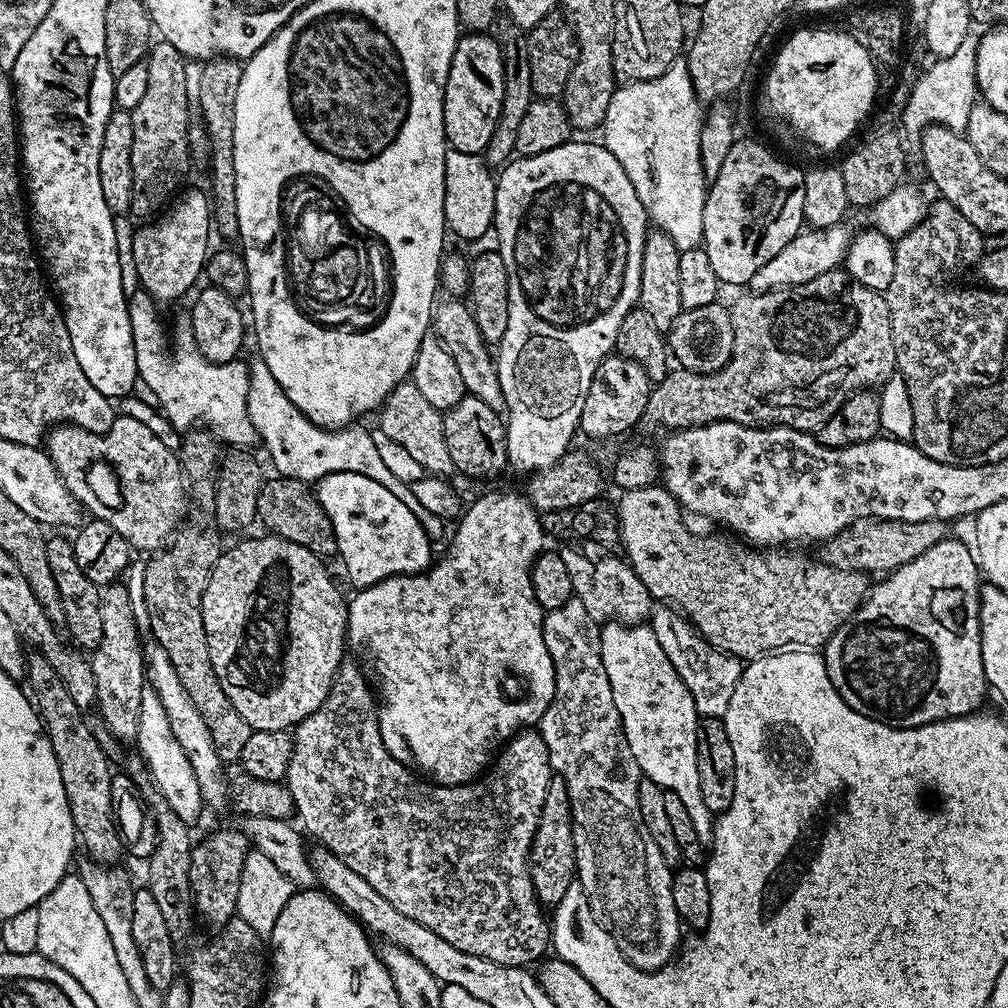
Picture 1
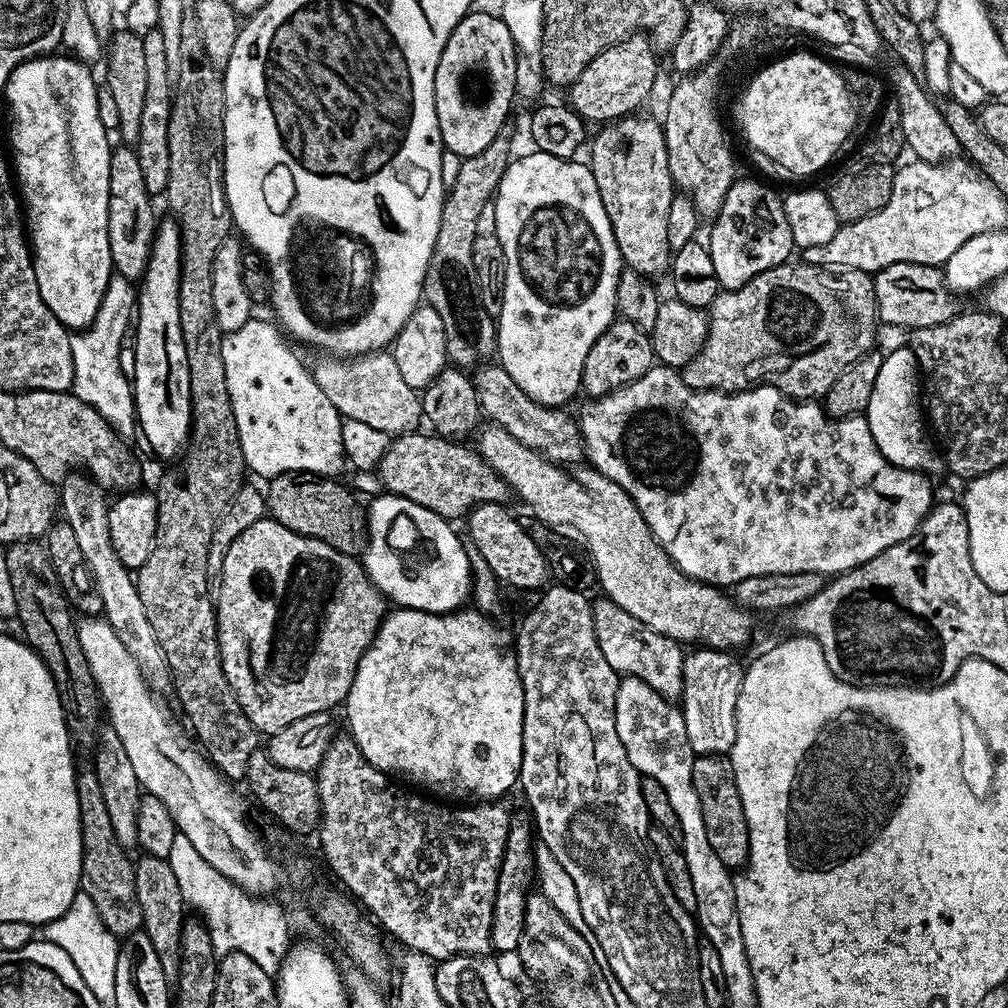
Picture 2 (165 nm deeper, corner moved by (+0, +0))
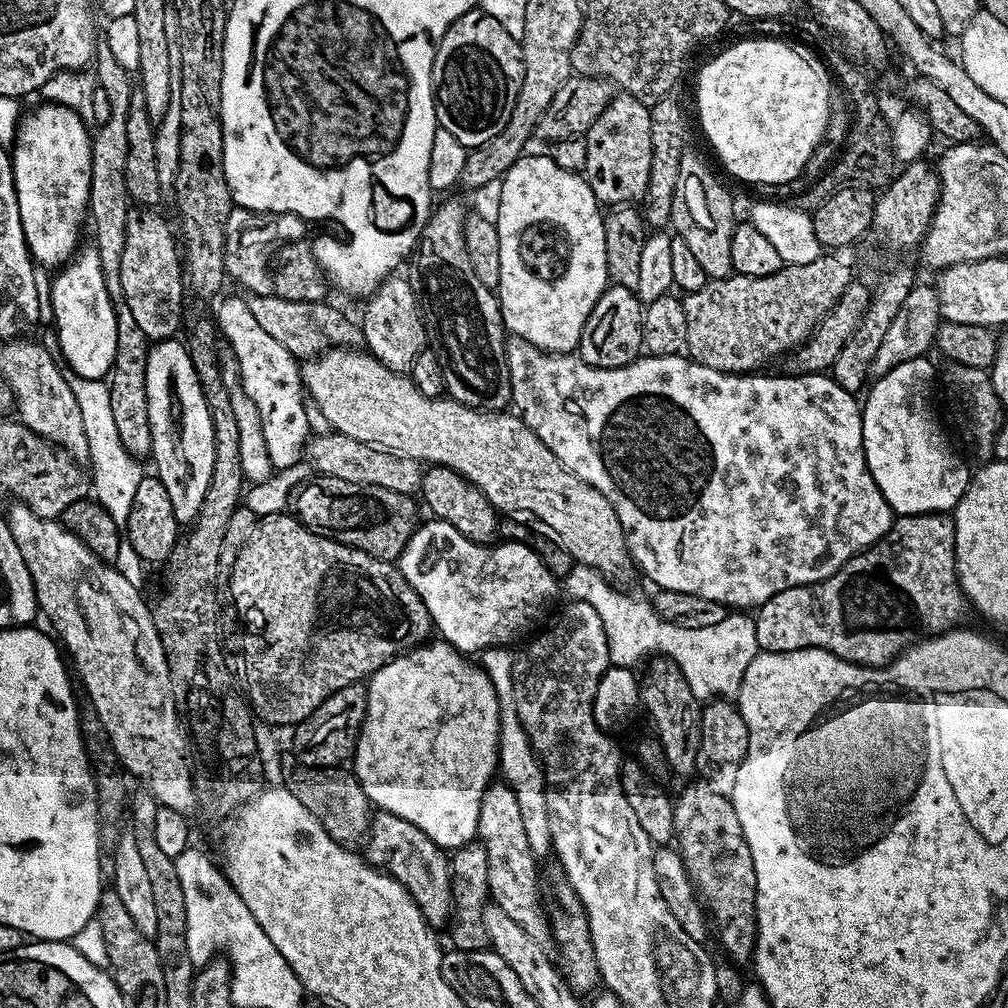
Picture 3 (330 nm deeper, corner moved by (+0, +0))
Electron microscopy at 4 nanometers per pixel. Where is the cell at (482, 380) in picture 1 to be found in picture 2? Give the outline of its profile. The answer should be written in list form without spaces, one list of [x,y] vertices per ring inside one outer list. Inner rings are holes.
[[[480,366],[475,369],[474,383],[476,393],[480,399],[483,415],[491,423],[498,425],[506,434],[514,434],[522,446],[530,446],[539,456],[544,456],[554,464],[561,466],[576,466],[585,459],[584,440],[580,436],[580,426],[560,408],[545,408],[543,404],[536,404],[506,374],[506,370],[499,366]]]

